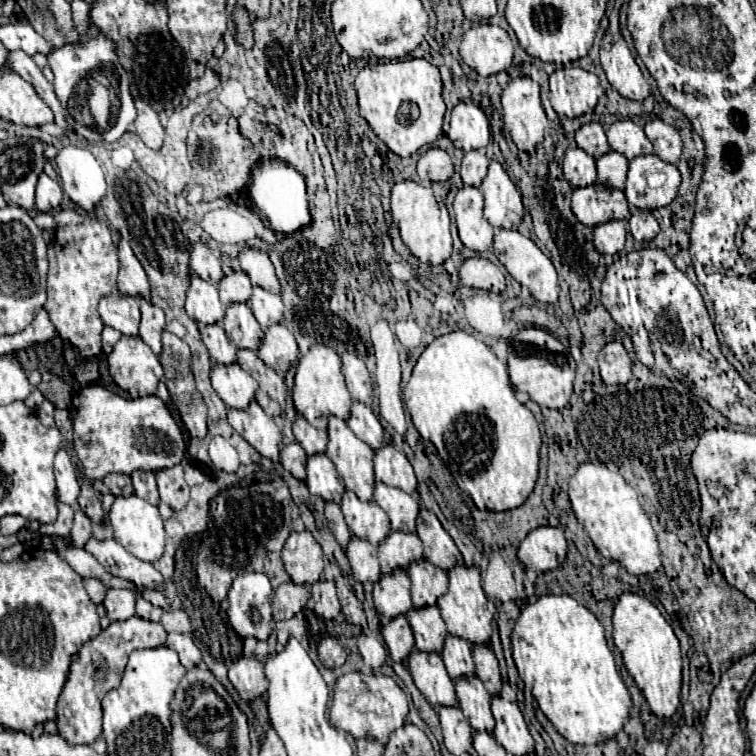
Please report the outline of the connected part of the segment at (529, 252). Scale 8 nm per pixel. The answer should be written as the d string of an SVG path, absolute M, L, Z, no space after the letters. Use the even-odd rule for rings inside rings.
M495 229L495 255L497 259L505 265L509 275L527 287L531 295L541 301L541 303L555 303L559 295L559 281L557 281L557 271L551 263L549 257L525 235L521 235L517 229Z

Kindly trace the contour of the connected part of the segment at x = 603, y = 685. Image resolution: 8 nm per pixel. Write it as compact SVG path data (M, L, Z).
M569 595L539 597L521 611L511 645L519 677L531 687L539 709L569 743L605 743L623 729L633 707L631 695L607 647L603 627L587 607Z

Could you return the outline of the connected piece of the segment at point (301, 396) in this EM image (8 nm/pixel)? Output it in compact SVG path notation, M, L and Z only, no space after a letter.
M311 347L297 363L295 371L295 385L293 385L293 403L295 409L317 429L327 429L327 417L337 415L347 419L351 407L351 395L345 387L345 379L341 373L341 359L339 355L327 347Z

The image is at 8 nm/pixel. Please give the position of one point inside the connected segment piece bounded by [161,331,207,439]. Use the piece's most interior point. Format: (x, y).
(176, 359)

